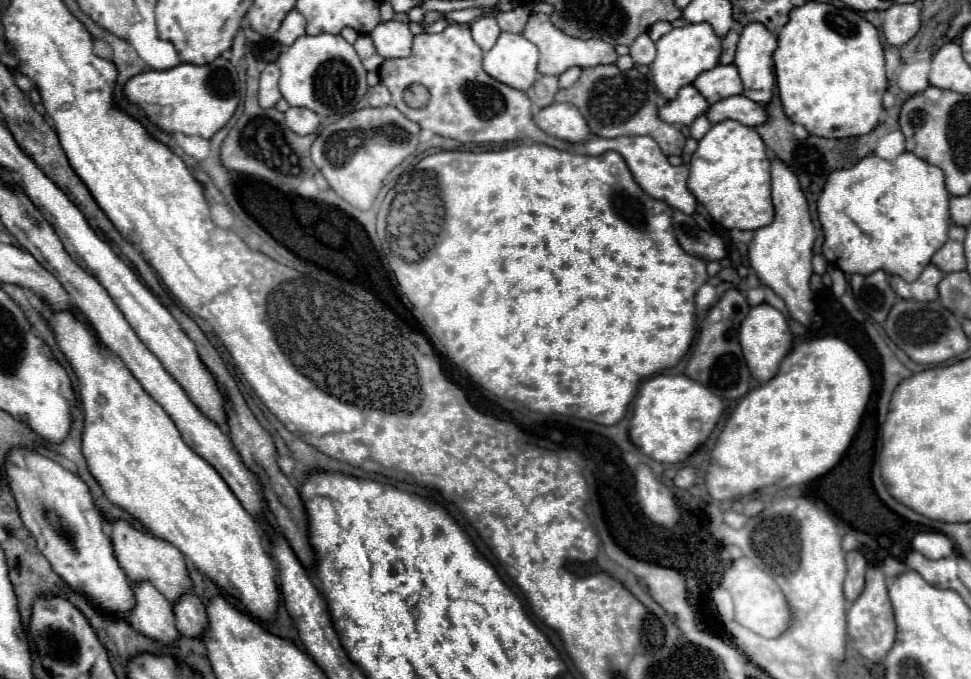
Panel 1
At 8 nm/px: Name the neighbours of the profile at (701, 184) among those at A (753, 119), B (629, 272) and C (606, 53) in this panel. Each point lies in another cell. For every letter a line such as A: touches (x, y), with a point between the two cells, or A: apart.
A: touches (736, 121)
B: apart
C: apart

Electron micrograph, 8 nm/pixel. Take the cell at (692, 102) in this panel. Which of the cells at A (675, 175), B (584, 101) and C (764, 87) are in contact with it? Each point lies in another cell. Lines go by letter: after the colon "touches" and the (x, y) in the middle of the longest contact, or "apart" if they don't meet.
A: apart
B: touches (663, 119)
C: apart

